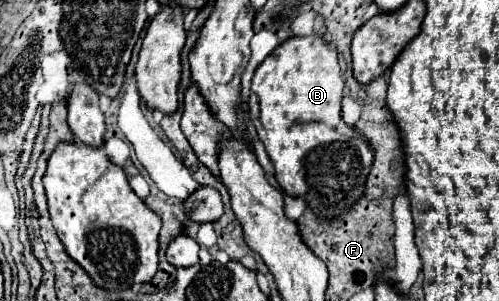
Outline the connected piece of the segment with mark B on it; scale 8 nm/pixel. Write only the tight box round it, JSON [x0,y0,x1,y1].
[251,34,375,220]

